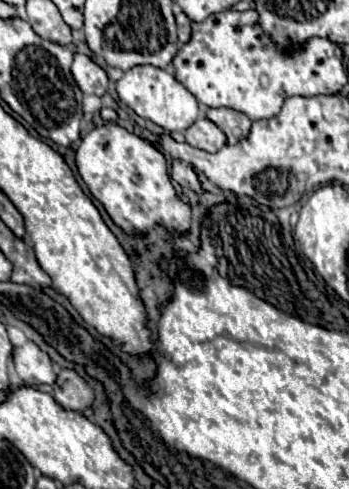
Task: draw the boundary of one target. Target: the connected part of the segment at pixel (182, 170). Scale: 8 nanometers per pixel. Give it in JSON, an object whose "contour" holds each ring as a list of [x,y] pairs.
{"contour":[[[173,161],[173,165],[171,165],[171,179],[175,183],[179,183],[183,189],[187,187],[187,189],[191,189],[195,193],[203,193],[203,187],[201,187],[201,181],[199,181],[195,169],[191,165],[187,165],[187,163]]]}

